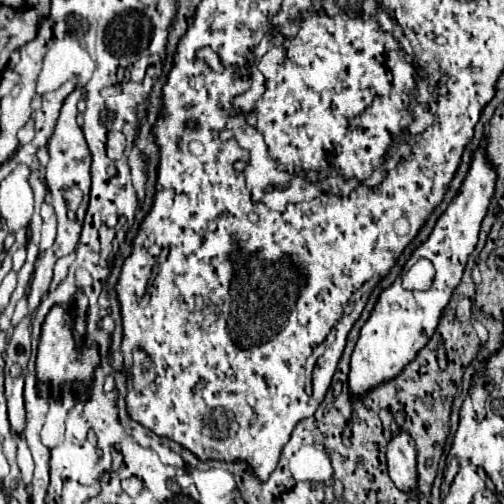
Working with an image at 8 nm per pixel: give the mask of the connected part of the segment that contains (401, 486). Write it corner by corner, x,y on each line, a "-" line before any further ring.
406,432
394,436
388,444
388,472
392,482
402,492
412,492
418,486
418,470
416,470
416,446

